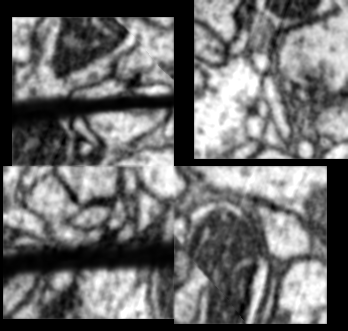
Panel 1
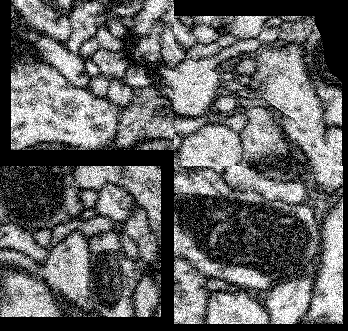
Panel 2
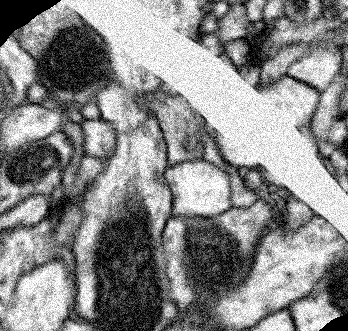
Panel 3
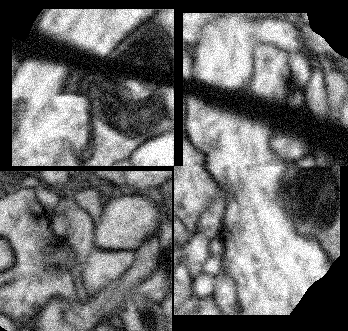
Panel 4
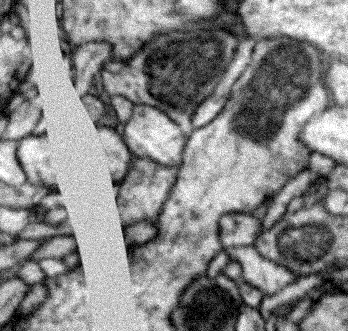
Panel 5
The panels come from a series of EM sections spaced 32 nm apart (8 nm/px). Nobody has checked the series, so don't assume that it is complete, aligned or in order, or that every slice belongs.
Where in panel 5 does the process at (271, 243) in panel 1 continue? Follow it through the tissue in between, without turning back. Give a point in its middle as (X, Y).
(342, 79)

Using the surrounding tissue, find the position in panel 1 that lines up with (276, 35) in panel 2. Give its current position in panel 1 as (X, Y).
(261, 52)

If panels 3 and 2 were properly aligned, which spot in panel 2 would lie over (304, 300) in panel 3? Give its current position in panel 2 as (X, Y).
(328, 108)

